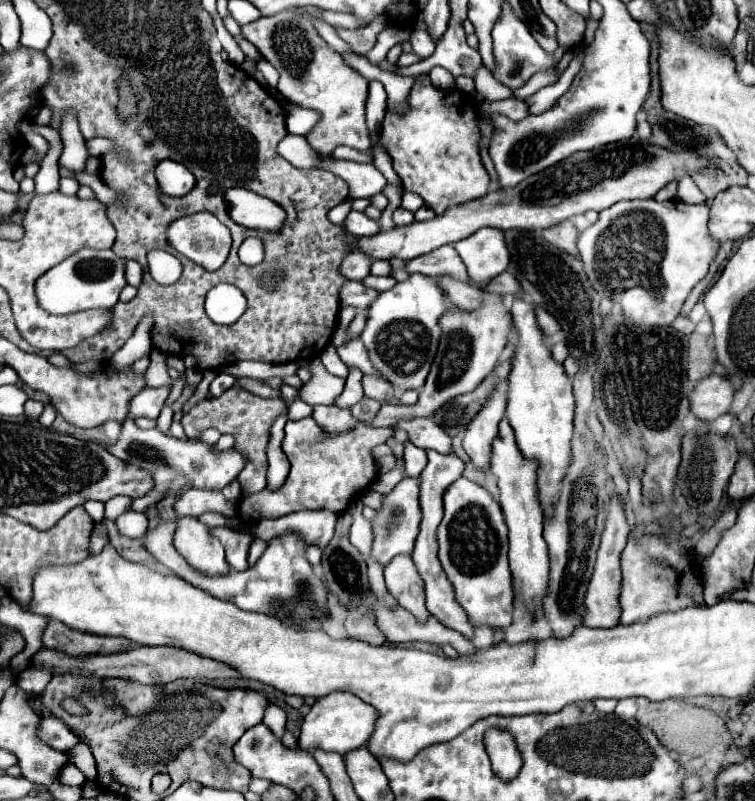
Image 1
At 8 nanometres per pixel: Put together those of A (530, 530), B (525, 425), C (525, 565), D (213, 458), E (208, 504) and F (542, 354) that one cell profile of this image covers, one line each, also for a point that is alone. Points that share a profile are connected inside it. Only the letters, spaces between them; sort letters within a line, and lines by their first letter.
A C
B F
D
E

